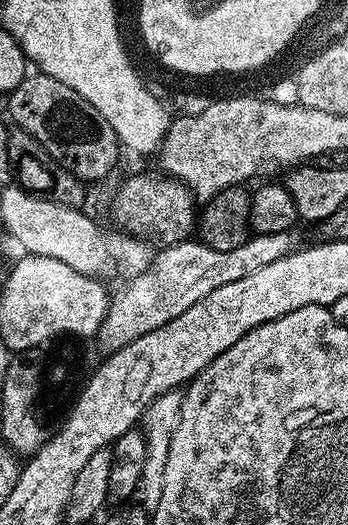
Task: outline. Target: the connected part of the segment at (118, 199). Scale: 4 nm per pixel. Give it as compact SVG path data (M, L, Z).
M167 174L159 175L132 176L117 190L112 200L115 227L156 246L181 244L184 240L193 239L198 228L196 197L180 180L174 180Z

